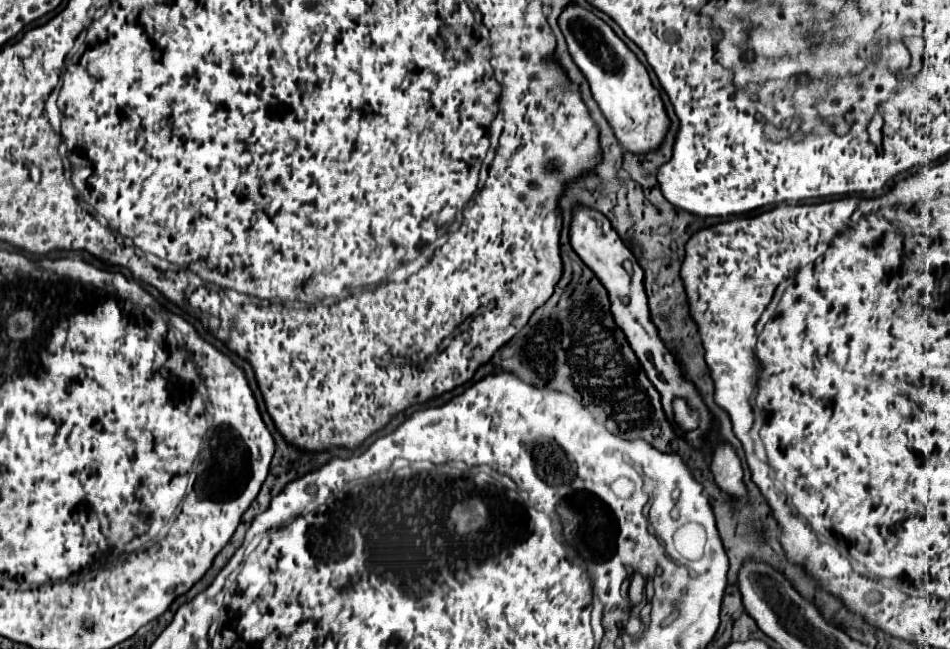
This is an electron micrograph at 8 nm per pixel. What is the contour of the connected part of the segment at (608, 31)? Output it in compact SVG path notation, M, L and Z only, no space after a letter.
M569 5L559 17L559 27L565 35L573 61L587 77L591 93L623 149L633 155L647 155L657 151L657 147L669 133L671 119L667 117L659 91L651 85L645 65L605 21L601 21L587 9Z

